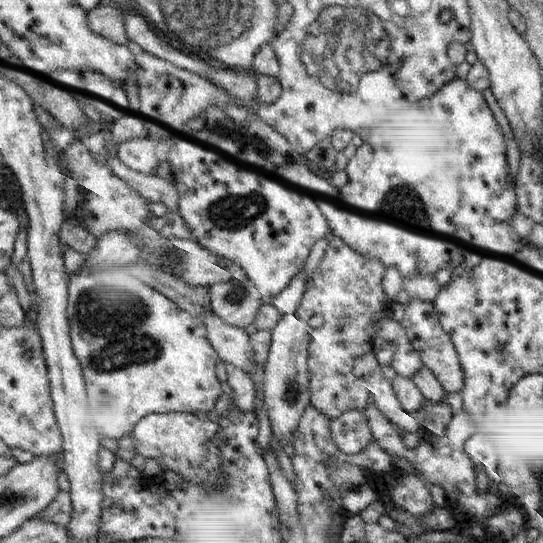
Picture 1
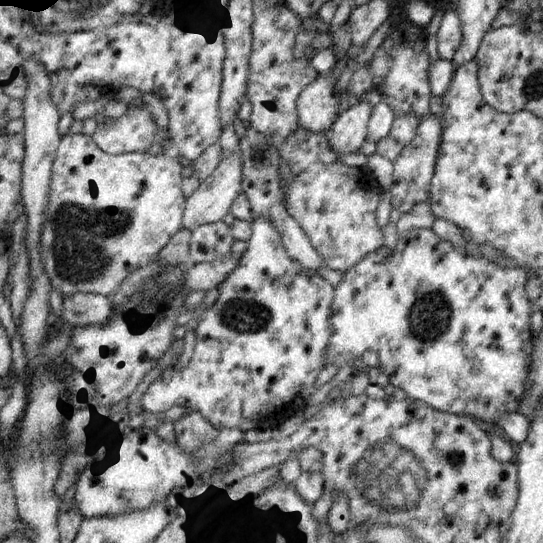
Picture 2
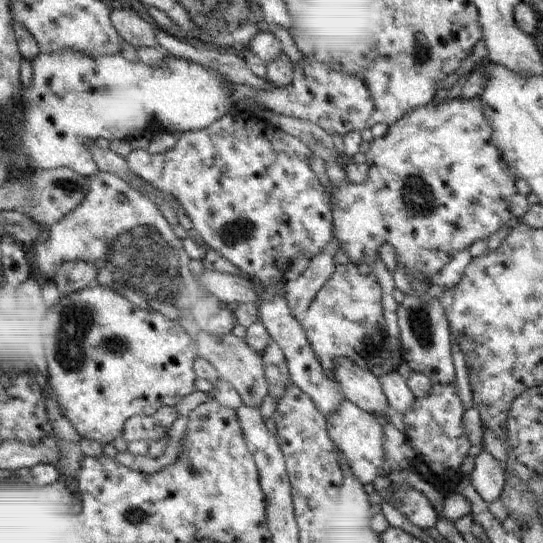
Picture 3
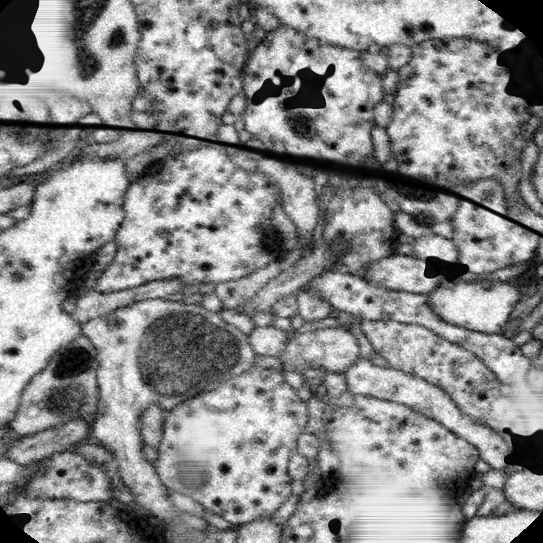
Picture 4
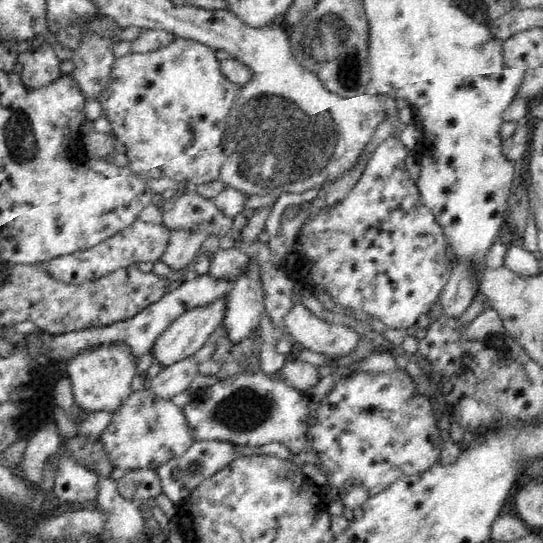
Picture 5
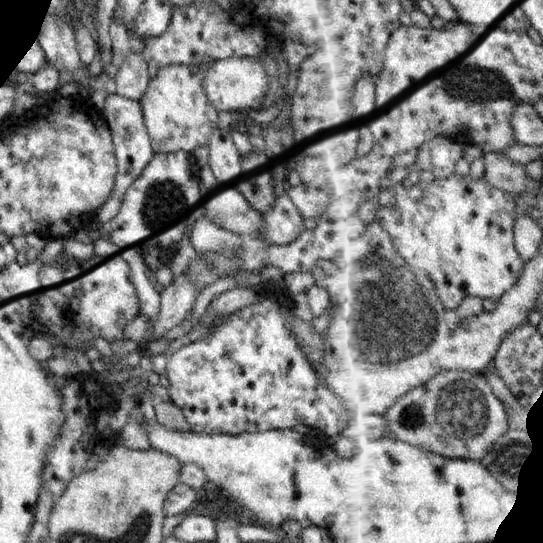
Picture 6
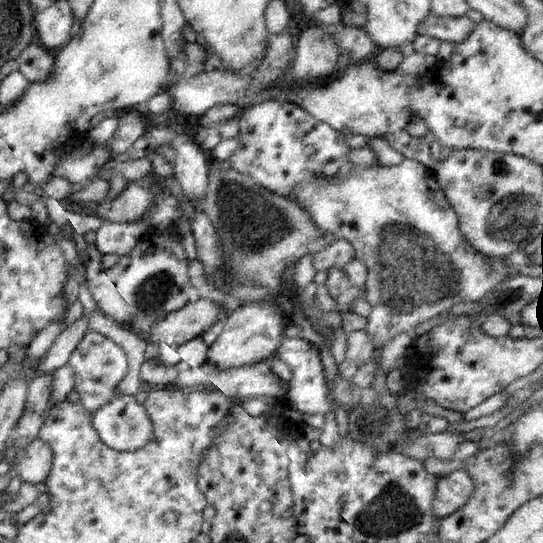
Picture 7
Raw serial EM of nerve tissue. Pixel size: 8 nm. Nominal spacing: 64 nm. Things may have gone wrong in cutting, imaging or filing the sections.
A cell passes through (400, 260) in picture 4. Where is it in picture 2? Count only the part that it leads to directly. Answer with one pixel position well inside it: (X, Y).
(348, 133)

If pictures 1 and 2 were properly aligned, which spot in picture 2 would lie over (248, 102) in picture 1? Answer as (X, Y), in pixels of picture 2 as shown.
(290, 443)

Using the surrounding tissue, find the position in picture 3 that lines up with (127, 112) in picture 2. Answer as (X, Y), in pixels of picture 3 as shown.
(157, 453)

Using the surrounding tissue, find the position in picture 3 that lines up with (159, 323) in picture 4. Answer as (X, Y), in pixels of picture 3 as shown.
(148, 227)

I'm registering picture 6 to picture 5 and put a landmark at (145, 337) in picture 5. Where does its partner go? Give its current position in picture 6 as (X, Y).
(271, 140)

